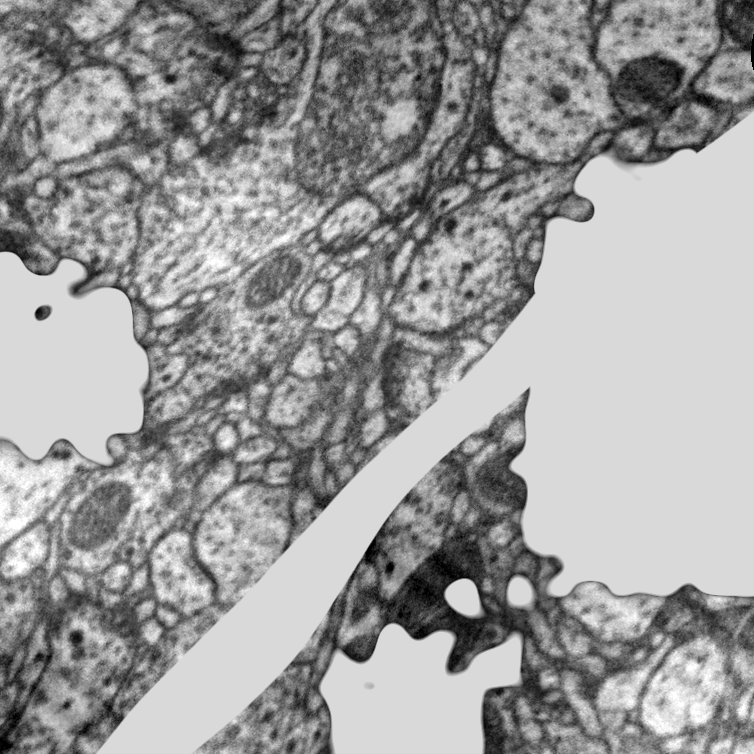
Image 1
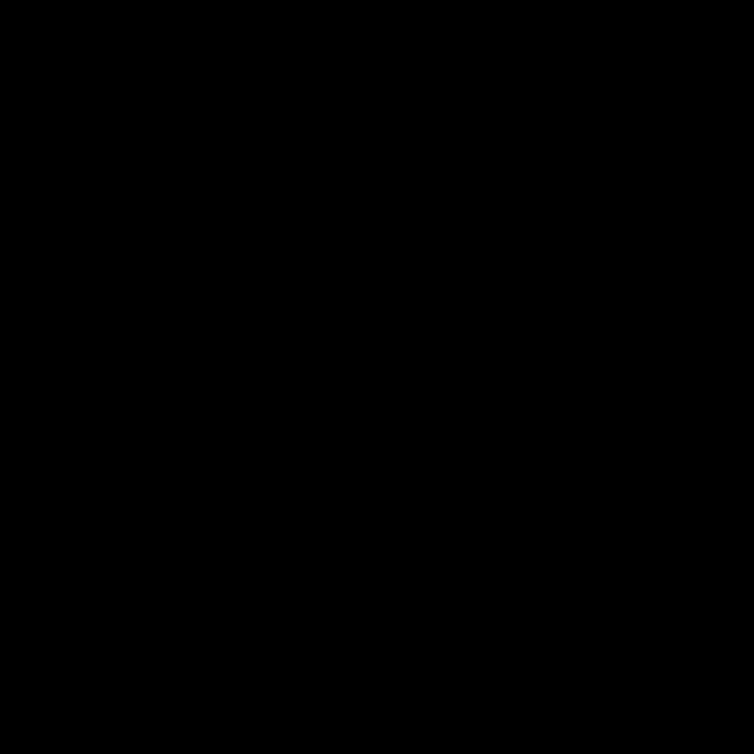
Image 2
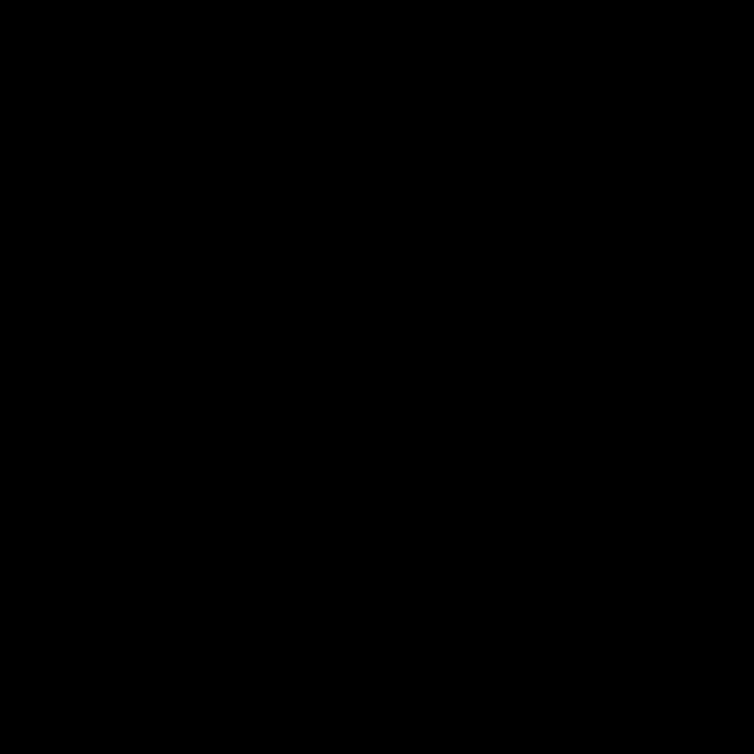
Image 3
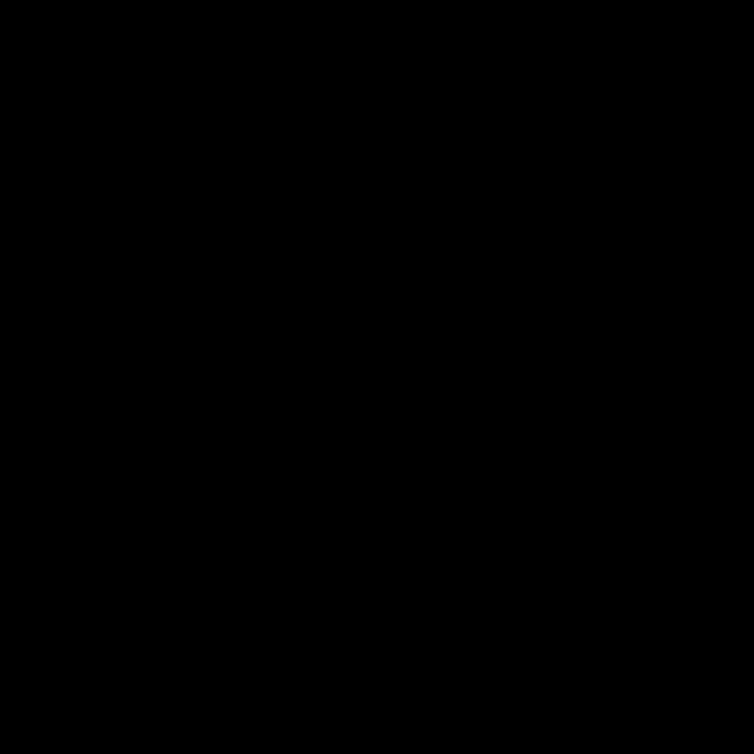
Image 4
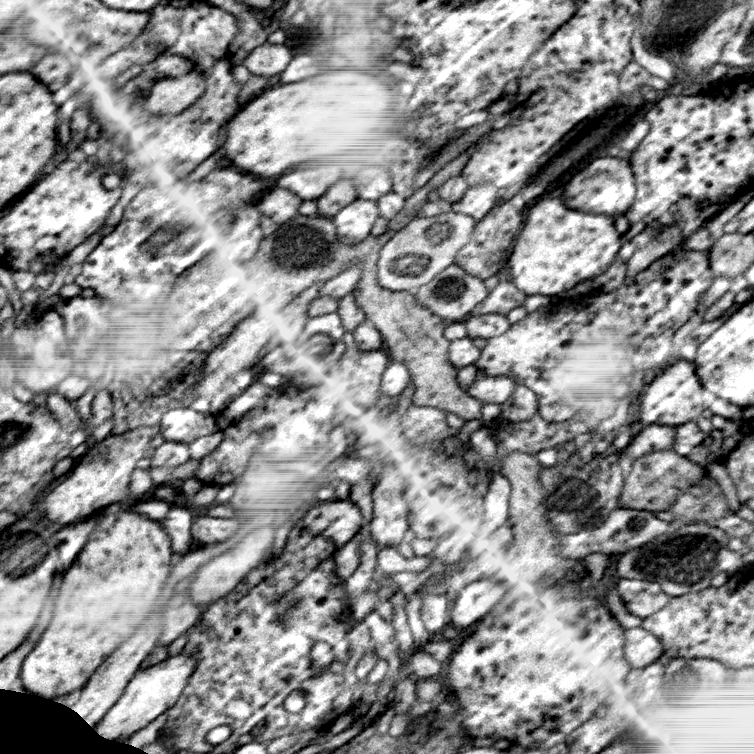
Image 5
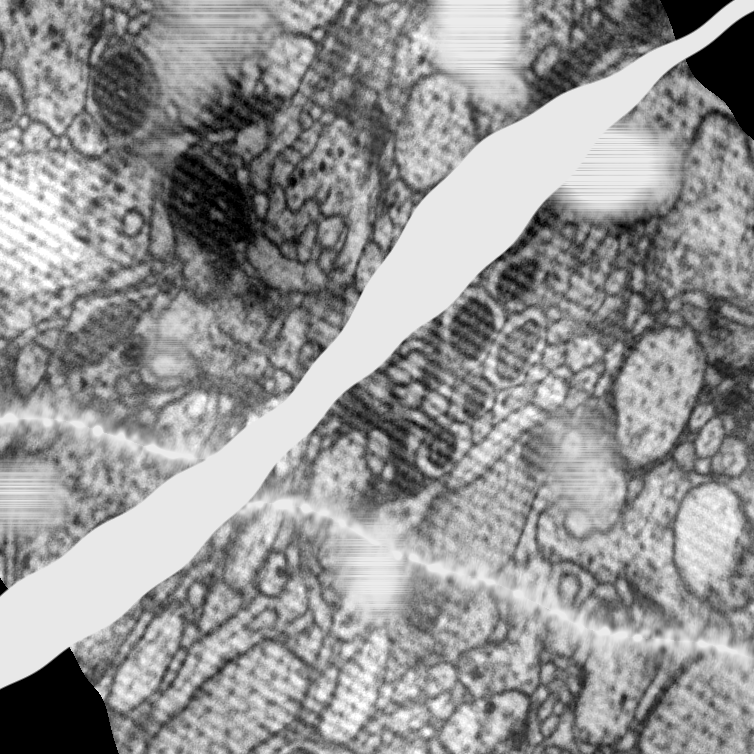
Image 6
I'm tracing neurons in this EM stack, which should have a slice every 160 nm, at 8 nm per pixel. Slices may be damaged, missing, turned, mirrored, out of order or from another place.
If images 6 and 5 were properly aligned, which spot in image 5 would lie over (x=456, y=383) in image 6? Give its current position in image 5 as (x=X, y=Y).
(x=389, y=318)

